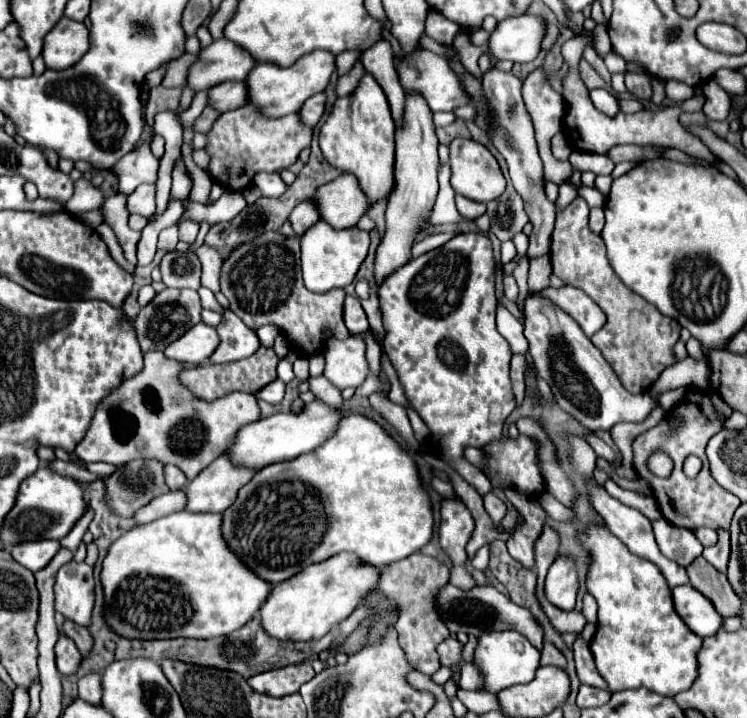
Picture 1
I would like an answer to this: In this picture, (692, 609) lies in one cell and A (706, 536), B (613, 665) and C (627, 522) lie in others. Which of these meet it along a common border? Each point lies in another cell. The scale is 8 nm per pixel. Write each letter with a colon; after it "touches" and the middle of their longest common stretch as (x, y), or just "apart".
A: apart
B: touches (682, 618)
C: touches (680, 585)

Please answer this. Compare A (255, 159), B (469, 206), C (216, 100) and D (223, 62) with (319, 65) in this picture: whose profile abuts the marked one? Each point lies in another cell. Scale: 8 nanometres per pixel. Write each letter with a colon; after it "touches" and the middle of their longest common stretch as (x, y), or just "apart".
A: touches (271, 116)
B: apart
C: touches (247, 92)
D: touches (249, 71)

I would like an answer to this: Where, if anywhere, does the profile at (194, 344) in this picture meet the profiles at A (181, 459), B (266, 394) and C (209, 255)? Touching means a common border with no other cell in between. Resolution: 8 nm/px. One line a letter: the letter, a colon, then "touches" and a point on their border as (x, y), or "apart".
A: touches (173, 359)
B: apart
C: apart

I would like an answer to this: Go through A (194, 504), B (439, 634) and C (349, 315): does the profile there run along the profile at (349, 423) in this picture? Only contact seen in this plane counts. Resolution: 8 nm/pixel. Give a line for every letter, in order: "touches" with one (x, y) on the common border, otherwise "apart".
A: touches (238, 492)
B: touches (398, 560)
C: apart

